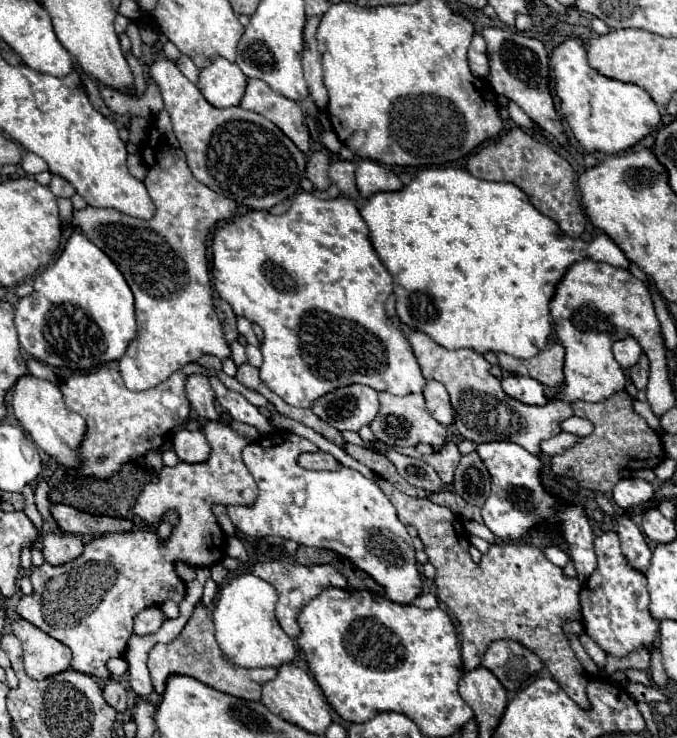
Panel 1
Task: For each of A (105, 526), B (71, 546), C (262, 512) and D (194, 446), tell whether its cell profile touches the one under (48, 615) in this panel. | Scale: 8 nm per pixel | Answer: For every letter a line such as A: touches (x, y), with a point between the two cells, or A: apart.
A: touches (115, 532)
B: touches (65, 562)
C: touches (251, 476)
D: touches (209, 453)

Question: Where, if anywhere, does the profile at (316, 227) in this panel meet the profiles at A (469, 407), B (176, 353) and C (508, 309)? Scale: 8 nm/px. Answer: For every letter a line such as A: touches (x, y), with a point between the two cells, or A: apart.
A: touches (415, 357)
B: touches (224, 220)
C: touches (375, 250)

